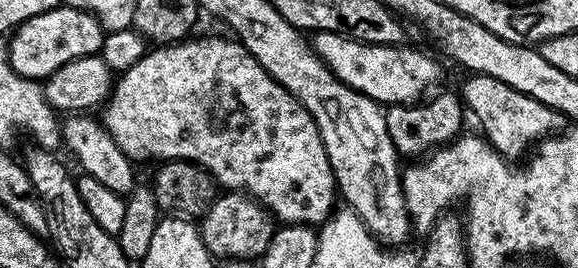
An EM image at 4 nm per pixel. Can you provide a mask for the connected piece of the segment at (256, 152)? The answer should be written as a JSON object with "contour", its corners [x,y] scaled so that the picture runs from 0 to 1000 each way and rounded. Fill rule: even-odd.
{"contour":[[[398,134],[393,138],[344,138],[339,153],[318,146],[308,160],[289,160],[280,175],[263,179],[249,198],[244,220],[237,220],[237,235],[230,235],[230,250],[223,250],[223,265],[204,276],[192,358],[176,396],[175,463],[185,481],[187,504],[202,534],[202,549],[209,549],[209,563],[216,563],[216,578],[225,586],[228,604],[242,608],[240,601],[251,597],[253,586],[270,586],[270,604],[275,608],[332,601],[336,616],[346,616],[365,649],[374,694],[393,713],[412,713],[426,720],[429,735],[439,735],[476,813],[478,828],[490,840],[557,843],[581,776],[583,694],[573,612],[562,578],[562,549],[555,534],[548,459],[538,440],[531,403],[495,325],[481,317],[462,276],[458,250],[452,250],[452,235],[445,235],[445,220],[438,220],[438,205],[431,205],[431,190],[419,160]]]}

